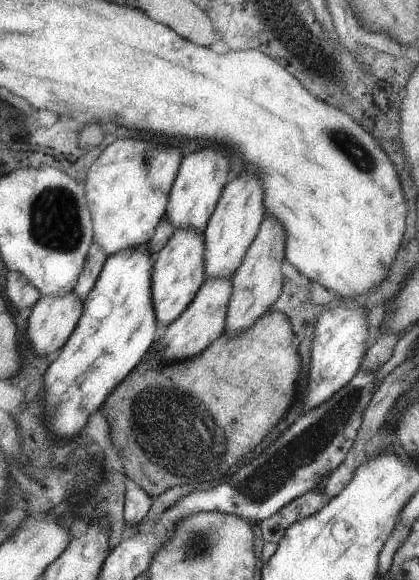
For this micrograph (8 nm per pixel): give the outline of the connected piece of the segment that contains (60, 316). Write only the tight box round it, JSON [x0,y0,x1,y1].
[27,290,82,358]

